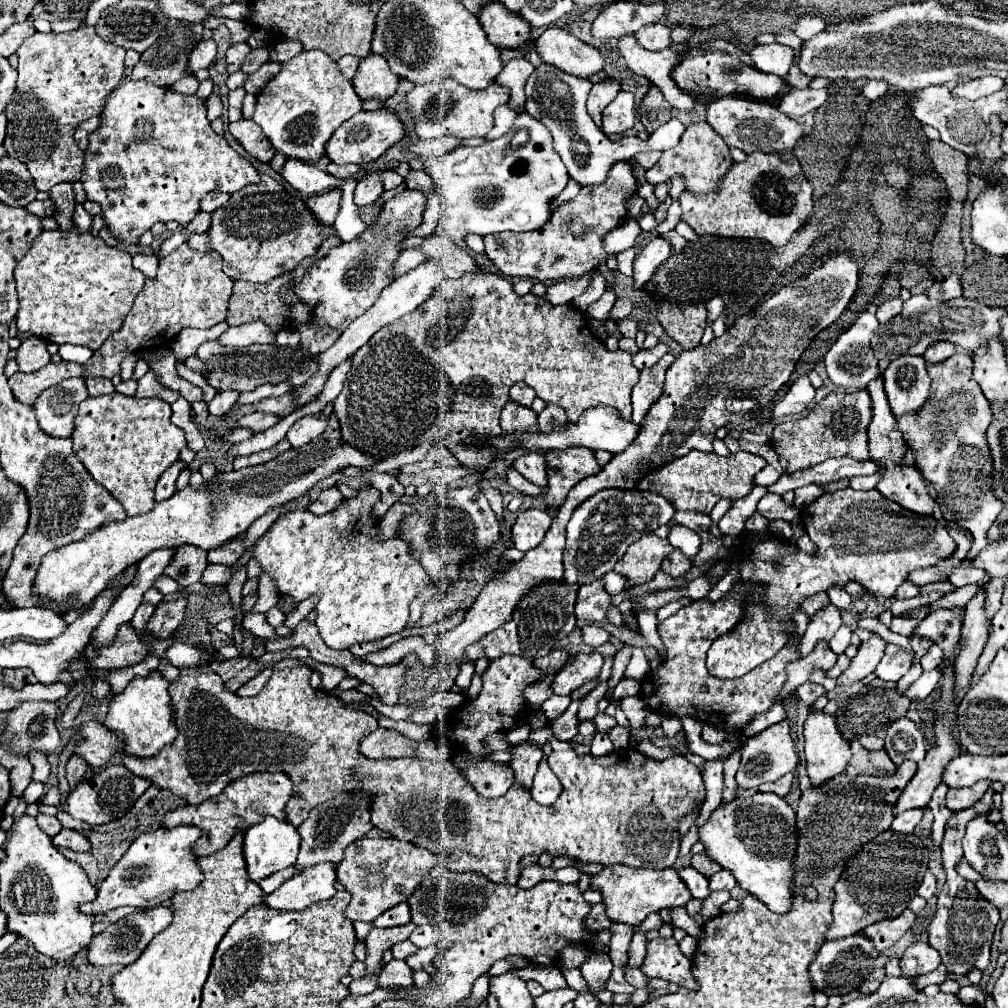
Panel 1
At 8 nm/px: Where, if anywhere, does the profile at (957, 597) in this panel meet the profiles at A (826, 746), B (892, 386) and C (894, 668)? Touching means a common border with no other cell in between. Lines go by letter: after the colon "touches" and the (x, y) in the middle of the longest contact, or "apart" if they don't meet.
A: apart
B: apart
C: apart

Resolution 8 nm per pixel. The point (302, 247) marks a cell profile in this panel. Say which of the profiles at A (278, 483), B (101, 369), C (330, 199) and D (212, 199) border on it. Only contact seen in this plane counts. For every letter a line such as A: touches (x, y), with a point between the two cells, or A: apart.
A: apart
B: touches (223, 263)
C: touches (315, 215)
D: touches (221, 205)

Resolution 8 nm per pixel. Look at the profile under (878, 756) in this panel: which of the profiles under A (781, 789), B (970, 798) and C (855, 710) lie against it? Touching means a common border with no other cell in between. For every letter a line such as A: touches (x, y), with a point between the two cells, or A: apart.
A: apart
B: apart
C: touches (864, 746)

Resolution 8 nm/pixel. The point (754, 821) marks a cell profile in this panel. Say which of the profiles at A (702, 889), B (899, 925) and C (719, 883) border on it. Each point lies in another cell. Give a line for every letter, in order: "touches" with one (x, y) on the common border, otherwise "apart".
A: apart
B: apart
C: touches (732, 874)

